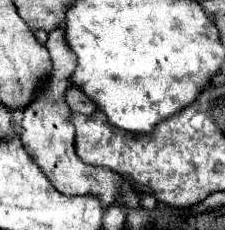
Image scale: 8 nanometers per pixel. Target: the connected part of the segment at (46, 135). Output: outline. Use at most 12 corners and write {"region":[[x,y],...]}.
{"region":[[49,33],[53,73],[25,109],[25,151],[53,187],[95,195],[103,209],[139,195],[111,169],[77,157],[71,109],[75,55]]}

